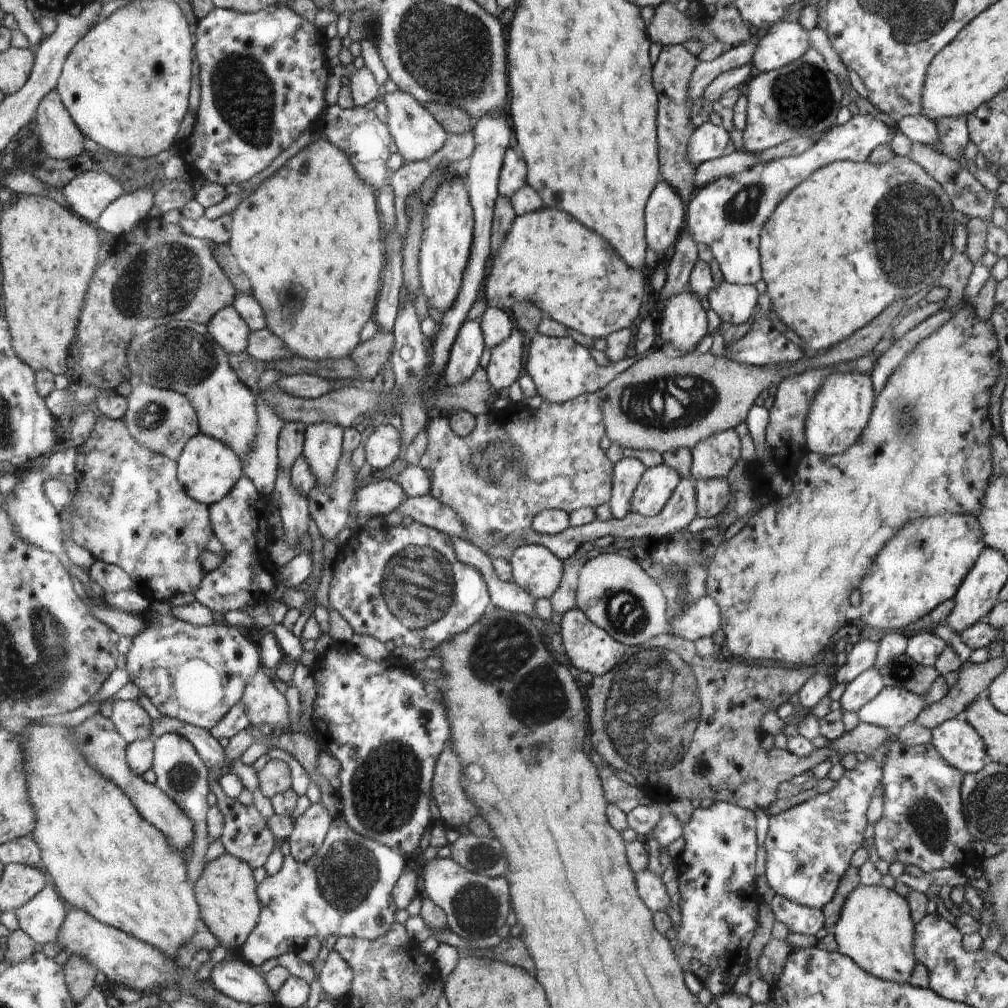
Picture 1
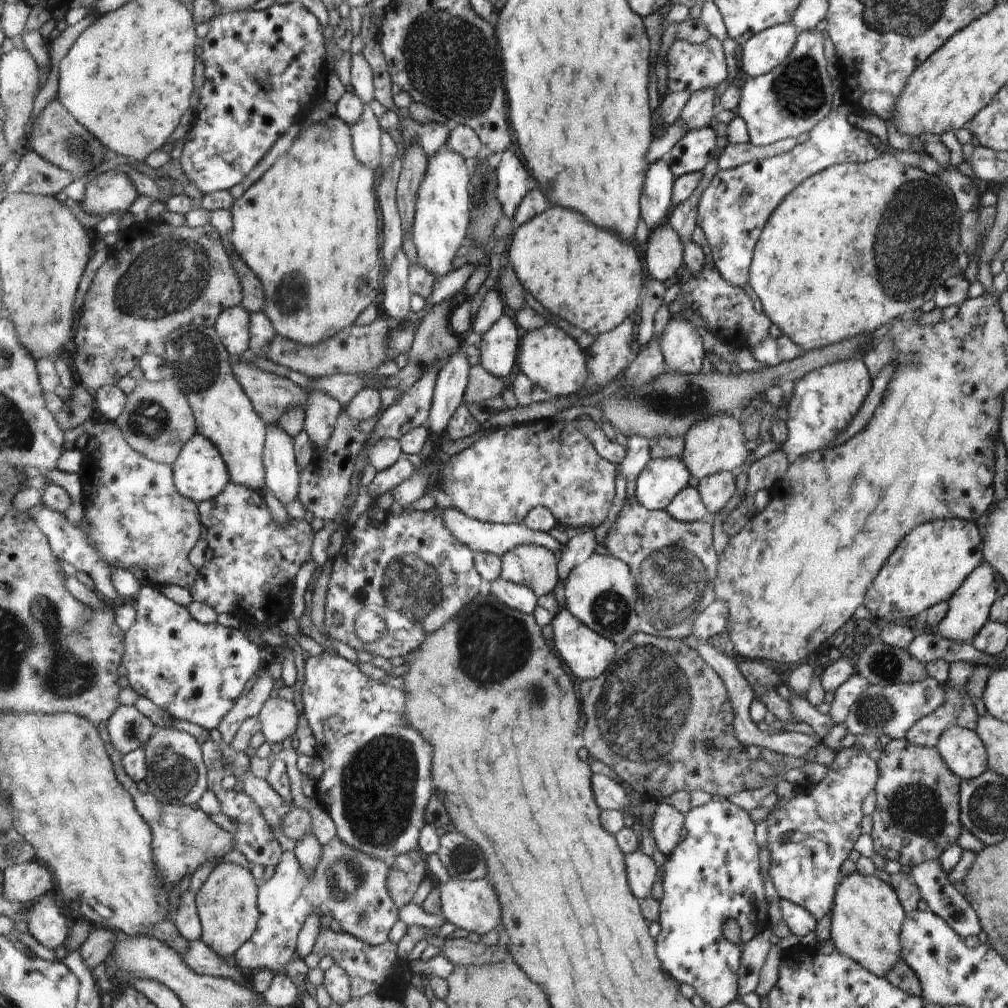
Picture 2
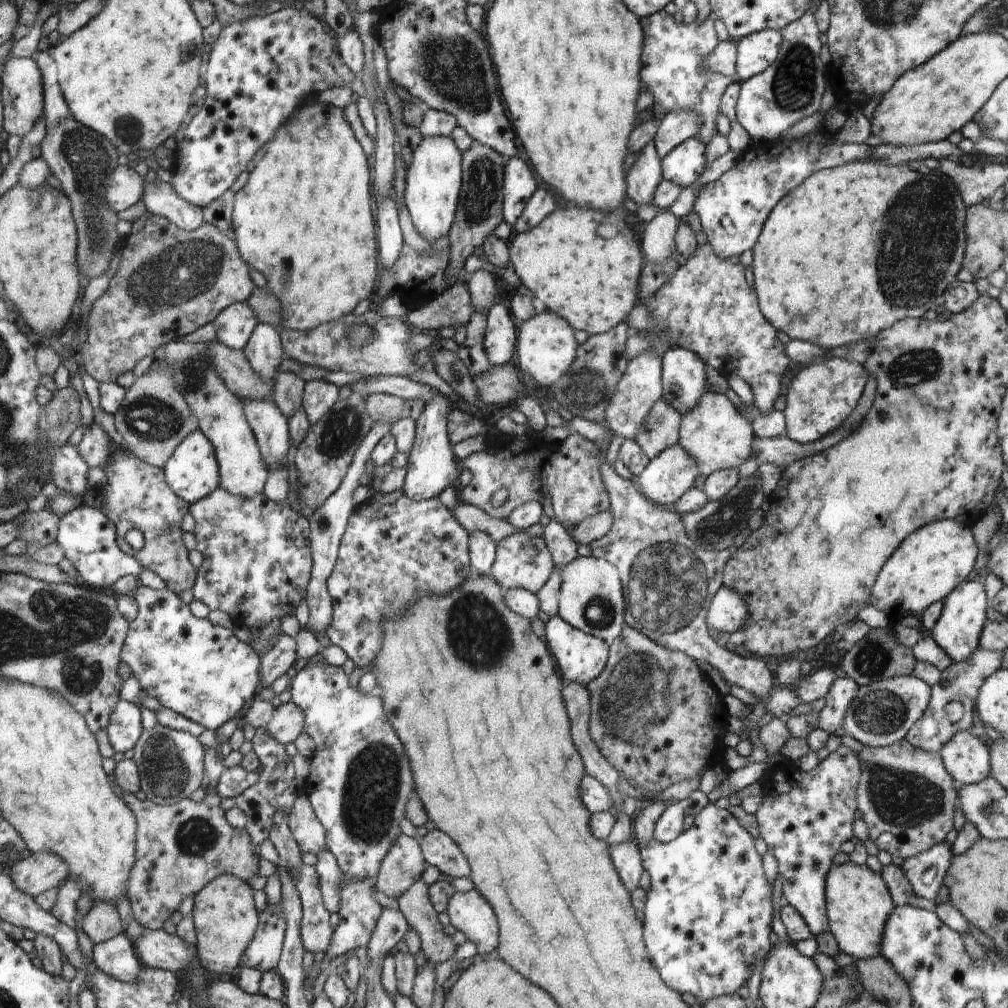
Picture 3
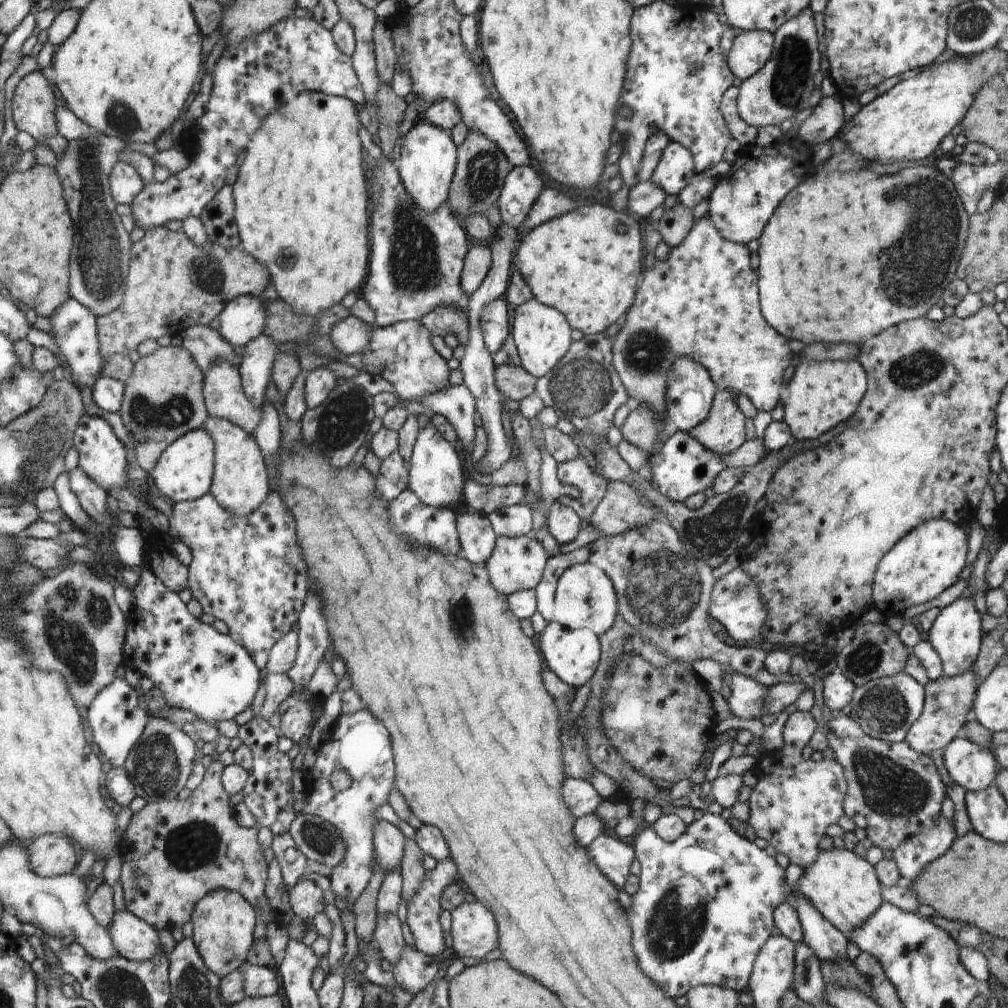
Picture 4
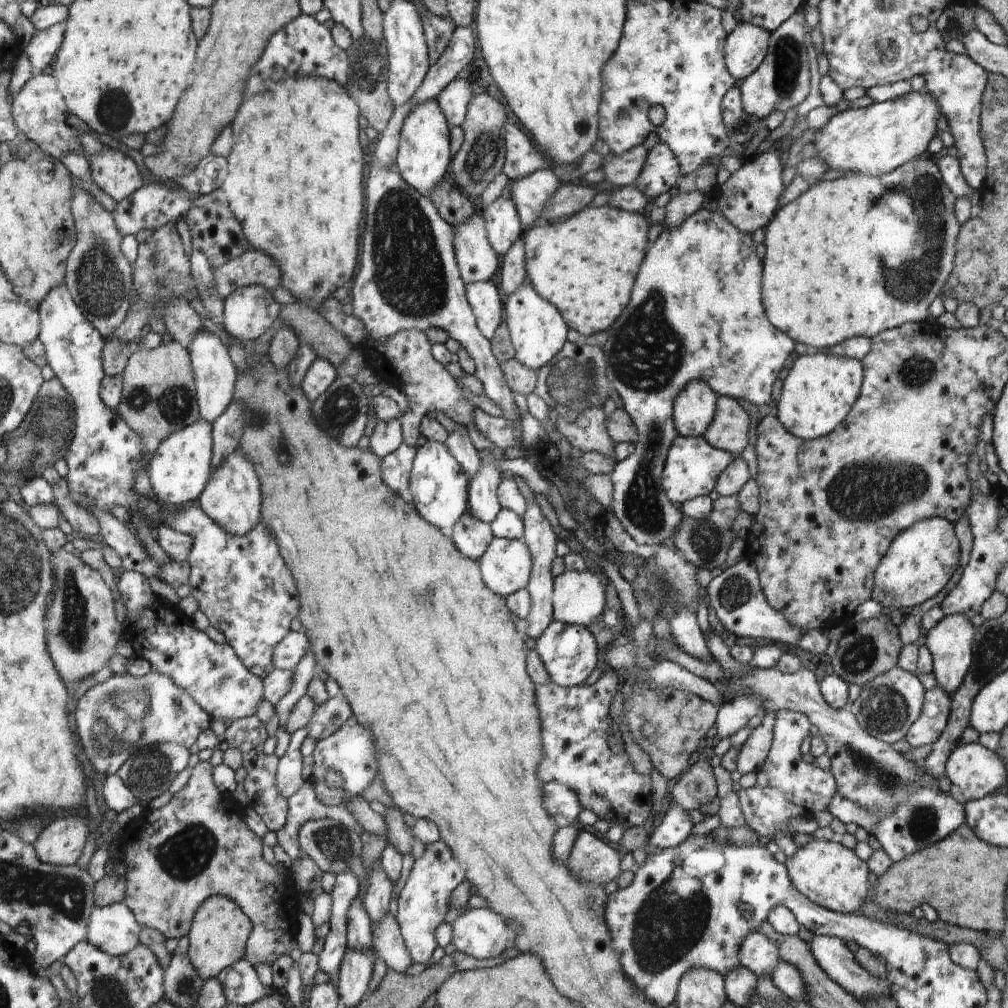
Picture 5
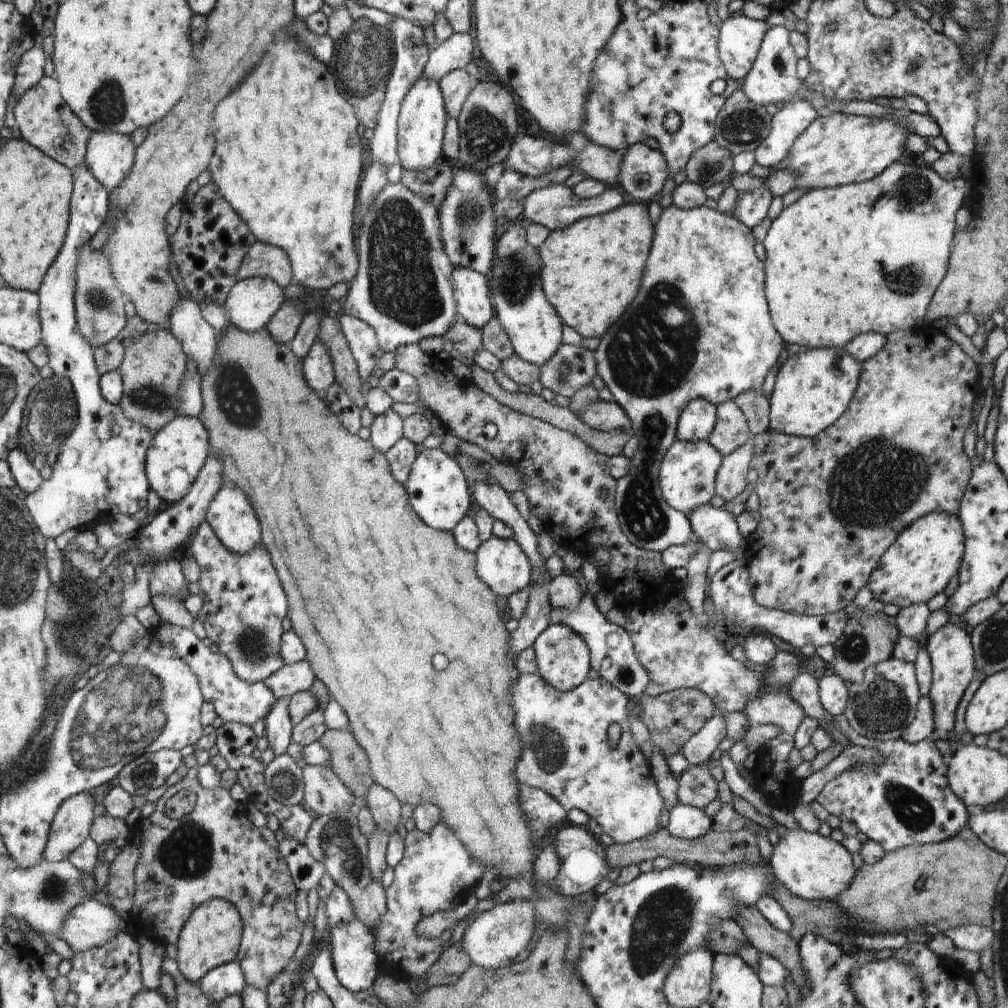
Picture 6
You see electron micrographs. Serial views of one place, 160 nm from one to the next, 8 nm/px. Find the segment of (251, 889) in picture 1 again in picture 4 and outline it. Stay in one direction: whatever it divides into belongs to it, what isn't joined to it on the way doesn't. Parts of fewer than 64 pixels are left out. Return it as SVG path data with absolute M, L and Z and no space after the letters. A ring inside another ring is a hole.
M216 889L196 904L191 918L193 926L191 939L203 958L206 968L219 979L234 973L247 962L255 937L254 926L256 926L257 914L254 914L254 909L243 895L228 889Z

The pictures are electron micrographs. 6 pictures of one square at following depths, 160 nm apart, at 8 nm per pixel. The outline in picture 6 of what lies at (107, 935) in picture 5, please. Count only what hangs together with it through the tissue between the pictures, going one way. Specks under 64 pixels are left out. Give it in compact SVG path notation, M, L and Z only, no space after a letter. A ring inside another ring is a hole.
M91 898L70 912L62 930L56 935L73 952L104 946L118 932L122 932L122 918L114 908Z

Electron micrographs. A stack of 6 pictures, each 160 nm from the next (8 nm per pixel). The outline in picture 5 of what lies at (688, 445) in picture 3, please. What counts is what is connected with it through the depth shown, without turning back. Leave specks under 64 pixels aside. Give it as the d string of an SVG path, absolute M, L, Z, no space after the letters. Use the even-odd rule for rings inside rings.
M720 396L716 415L711 426L702 438L706 439L712 447L732 452L736 457L742 455L742 450L748 446L748 430L750 418L746 410L734 398Z

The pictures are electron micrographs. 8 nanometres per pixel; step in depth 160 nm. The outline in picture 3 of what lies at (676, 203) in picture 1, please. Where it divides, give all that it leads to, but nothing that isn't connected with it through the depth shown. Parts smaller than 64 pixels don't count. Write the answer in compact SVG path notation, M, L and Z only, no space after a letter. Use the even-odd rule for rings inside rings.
M650 140L637 154L627 173L628 196L636 204L651 204L652 195L661 178L661 160L654 141Z

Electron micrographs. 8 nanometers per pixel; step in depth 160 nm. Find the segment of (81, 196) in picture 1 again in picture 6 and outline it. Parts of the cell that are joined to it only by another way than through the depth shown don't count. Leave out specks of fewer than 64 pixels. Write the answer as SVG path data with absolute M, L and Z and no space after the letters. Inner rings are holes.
M92 132L85 166L108 192L118 190L135 165L135 144L129 136Z

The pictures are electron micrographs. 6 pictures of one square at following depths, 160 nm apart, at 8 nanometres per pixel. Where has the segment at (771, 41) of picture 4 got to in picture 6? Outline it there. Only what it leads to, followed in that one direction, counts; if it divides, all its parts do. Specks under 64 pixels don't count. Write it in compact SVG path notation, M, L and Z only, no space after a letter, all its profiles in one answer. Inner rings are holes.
M741 12L720 26L720 59L733 80L741 81L751 73L768 30L766 21L752 20Z

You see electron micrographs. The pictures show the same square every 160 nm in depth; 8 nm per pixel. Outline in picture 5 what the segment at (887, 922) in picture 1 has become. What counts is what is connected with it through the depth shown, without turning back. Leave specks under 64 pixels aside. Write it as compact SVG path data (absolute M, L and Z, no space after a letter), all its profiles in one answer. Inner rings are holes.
M810 840L796 854L786 861L791 882L796 890L807 896L817 906L844 915L858 915L870 894L870 881L867 862L862 862L852 850L844 848L841 843Z

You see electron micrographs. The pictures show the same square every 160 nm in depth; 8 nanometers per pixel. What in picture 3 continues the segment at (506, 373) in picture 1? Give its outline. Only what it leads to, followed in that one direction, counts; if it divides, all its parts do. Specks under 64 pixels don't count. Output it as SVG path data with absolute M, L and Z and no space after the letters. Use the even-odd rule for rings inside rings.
M499 302L492 305L487 314L485 349L492 365L503 365L513 360L516 346L516 329L508 308Z

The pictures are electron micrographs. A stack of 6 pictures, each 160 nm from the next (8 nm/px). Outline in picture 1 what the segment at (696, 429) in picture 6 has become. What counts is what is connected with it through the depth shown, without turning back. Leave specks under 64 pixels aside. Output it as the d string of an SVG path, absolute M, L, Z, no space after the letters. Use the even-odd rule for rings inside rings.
M688 288L667 300L659 325L663 344L673 346L683 354L694 351L708 332L706 312L692 294L695 295Z

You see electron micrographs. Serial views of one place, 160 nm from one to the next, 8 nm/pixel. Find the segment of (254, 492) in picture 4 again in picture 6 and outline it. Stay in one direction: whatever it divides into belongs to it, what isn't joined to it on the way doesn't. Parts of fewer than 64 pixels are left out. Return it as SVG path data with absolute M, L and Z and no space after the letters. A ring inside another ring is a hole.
M230 482L224 484L219 493L212 498L212 502L206 508L206 521L210 524L212 530L218 536L220 542L236 552L236 554L248 554L260 544L260 524L258 518L254 516L254 510L242 490L232 486Z

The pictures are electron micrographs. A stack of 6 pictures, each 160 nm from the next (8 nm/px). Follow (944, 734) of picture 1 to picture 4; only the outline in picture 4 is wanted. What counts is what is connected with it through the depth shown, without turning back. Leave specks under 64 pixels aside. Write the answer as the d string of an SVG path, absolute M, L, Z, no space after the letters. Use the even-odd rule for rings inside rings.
M962 734L954 737L942 754L950 778L966 791L980 792L989 787L1000 770L993 748L984 748Z

